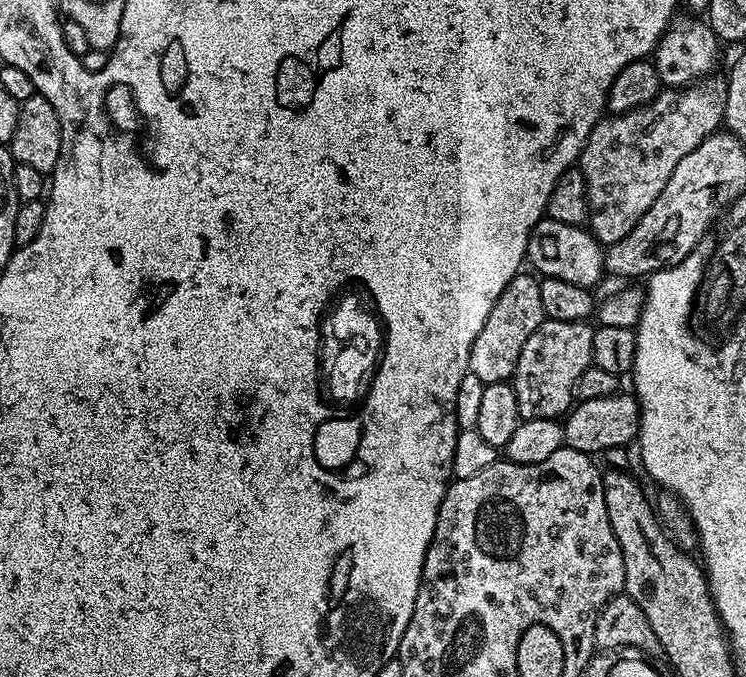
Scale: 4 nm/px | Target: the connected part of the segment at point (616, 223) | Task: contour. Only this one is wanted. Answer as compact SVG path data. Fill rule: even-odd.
M712 74L707 78L701 79L699 82L693 82L687 86L665 87L649 102L649 104L643 104L640 108L635 108L629 112L605 115L597 124L595 124L595 126L593 126L592 132L586 138L583 150L580 151L578 167L586 182L586 194L588 195L589 208L588 226L592 235L601 243L601 245L607 246L614 242L621 241L622 238L624 238L641 220L642 214L654 204L658 198L658 194L662 194L662 190L666 190L666 182L670 182L670 174L674 174L678 162L682 162L682 158L686 158L686 154L690 154L690 150L694 150L694 146L698 146L706 139L706 137L715 134L721 125L724 124L724 107L726 106L727 97L727 83L725 83L721 77L719 80L719 78L716 77L716 74Z

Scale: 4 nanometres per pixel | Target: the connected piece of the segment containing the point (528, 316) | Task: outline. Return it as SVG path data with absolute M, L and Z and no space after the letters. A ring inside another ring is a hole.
M517 274L512 281L502 290L498 302L490 310L486 318L486 326L478 330L478 338L474 338L470 350L468 371L478 374L485 384L503 384L511 381L518 366L518 354L522 354L522 346L534 330L543 324L546 317L542 310L542 297L538 295L540 280L535 275L524 276Z

